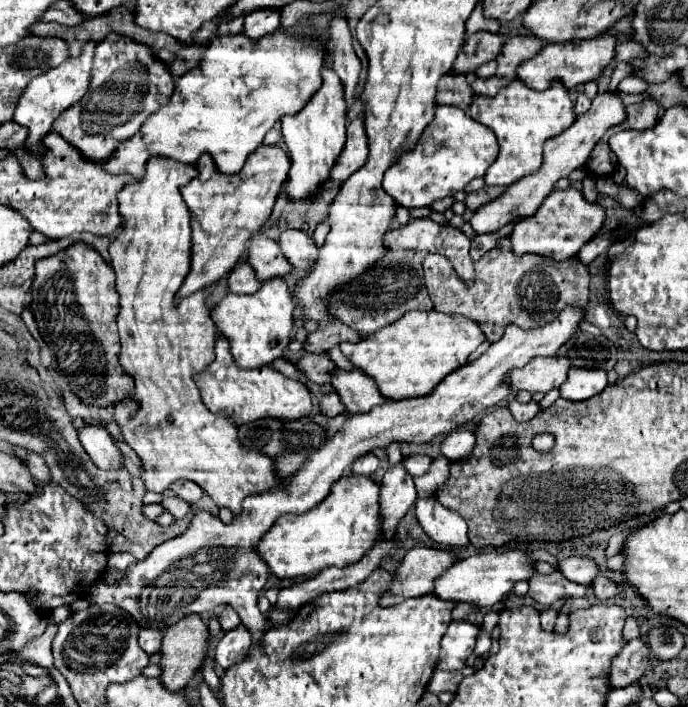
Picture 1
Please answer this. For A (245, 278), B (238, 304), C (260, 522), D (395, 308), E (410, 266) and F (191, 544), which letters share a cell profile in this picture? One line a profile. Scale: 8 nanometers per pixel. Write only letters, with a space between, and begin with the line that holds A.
A
B
C F
D E

